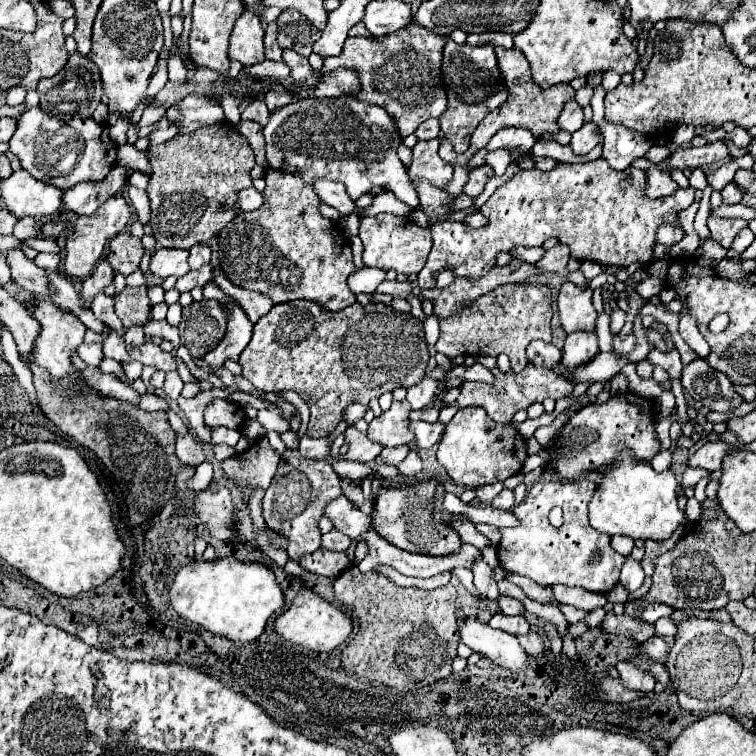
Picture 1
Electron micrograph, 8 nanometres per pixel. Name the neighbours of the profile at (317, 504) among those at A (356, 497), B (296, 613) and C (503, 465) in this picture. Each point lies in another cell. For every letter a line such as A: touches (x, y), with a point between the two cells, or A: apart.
A: touches (340, 486)
B: apart
C: apart

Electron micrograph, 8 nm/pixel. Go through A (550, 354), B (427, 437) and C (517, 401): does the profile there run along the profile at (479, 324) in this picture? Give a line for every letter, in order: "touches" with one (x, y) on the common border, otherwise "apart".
A: touches (530, 342)
B: apart
C: touches (520, 370)

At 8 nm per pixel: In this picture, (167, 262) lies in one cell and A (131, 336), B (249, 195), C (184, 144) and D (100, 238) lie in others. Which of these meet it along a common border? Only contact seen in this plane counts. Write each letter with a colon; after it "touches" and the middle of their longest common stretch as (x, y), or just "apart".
A: apart
B: apart
C: touches (173, 247)
D: apart

